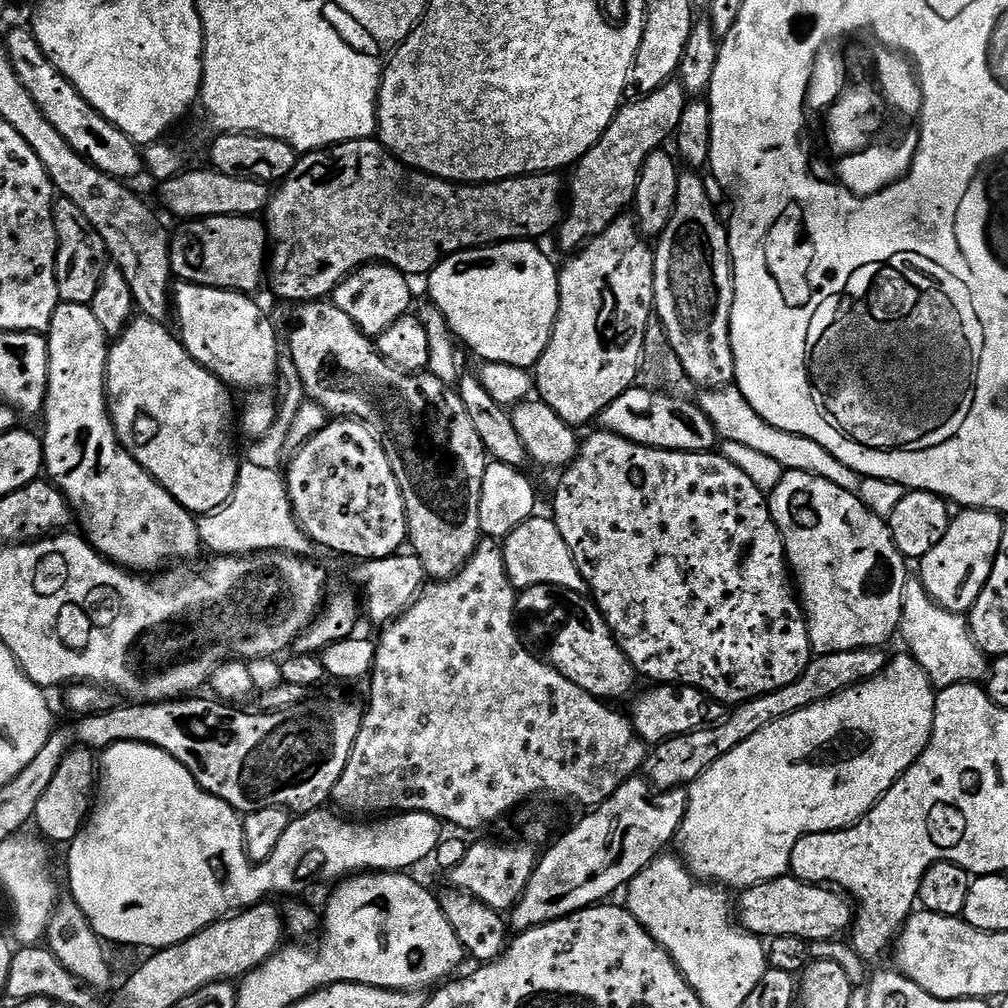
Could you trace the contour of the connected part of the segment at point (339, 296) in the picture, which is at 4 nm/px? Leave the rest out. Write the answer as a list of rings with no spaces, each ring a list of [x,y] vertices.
[[[383,262],[363,264],[332,291],[330,300],[338,310],[342,310],[342,314],[346,314],[346,318],[350,318],[350,322],[354,322],[362,334],[375,338],[390,330],[398,318],[413,311],[412,284],[413,281],[394,266]]]

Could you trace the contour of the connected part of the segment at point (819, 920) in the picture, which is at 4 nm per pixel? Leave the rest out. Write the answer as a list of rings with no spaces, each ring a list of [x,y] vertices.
[[[791,874],[743,889],[739,896],[741,927],[761,938],[793,936],[809,942],[832,940],[844,931],[845,935],[854,924],[854,904],[845,893],[819,884],[807,884]]]

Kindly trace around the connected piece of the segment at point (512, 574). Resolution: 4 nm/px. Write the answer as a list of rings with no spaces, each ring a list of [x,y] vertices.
[[[532,515],[509,536],[503,537],[506,574],[510,582],[517,590],[530,586],[554,586],[571,592],[587,593],[588,583],[582,578],[582,570],[578,570],[578,562],[574,562],[574,554],[570,554],[570,546],[566,546],[566,538],[562,538],[562,530],[558,530],[555,519],[548,517],[547,520],[540,515]]]

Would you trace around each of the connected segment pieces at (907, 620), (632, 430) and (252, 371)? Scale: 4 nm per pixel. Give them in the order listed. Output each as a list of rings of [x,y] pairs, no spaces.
[[[918,578],[909,579],[907,586],[904,587],[898,632],[904,635],[904,644],[908,647],[905,649],[920,663],[920,669],[928,675],[929,680],[937,689],[948,688],[951,684],[980,682],[989,674],[989,657],[985,656],[977,646],[969,621],[961,613],[950,612],[935,604],[930,598],[930,594],[925,590],[924,583]]]
[[[627,388],[598,417],[603,431],[626,438],[647,448],[661,448],[671,452],[711,452],[717,447],[718,437],[710,418],[699,403],[682,396],[669,396],[667,392],[651,392],[649,388]]]
[[[177,283],[174,288],[174,320],[180,323],[178,339],[184,349],[208,372],[236,388],[268,390],[276,380],[276,332],[251,295],[229,292],[226,288],[207,288],[201,284]]]

